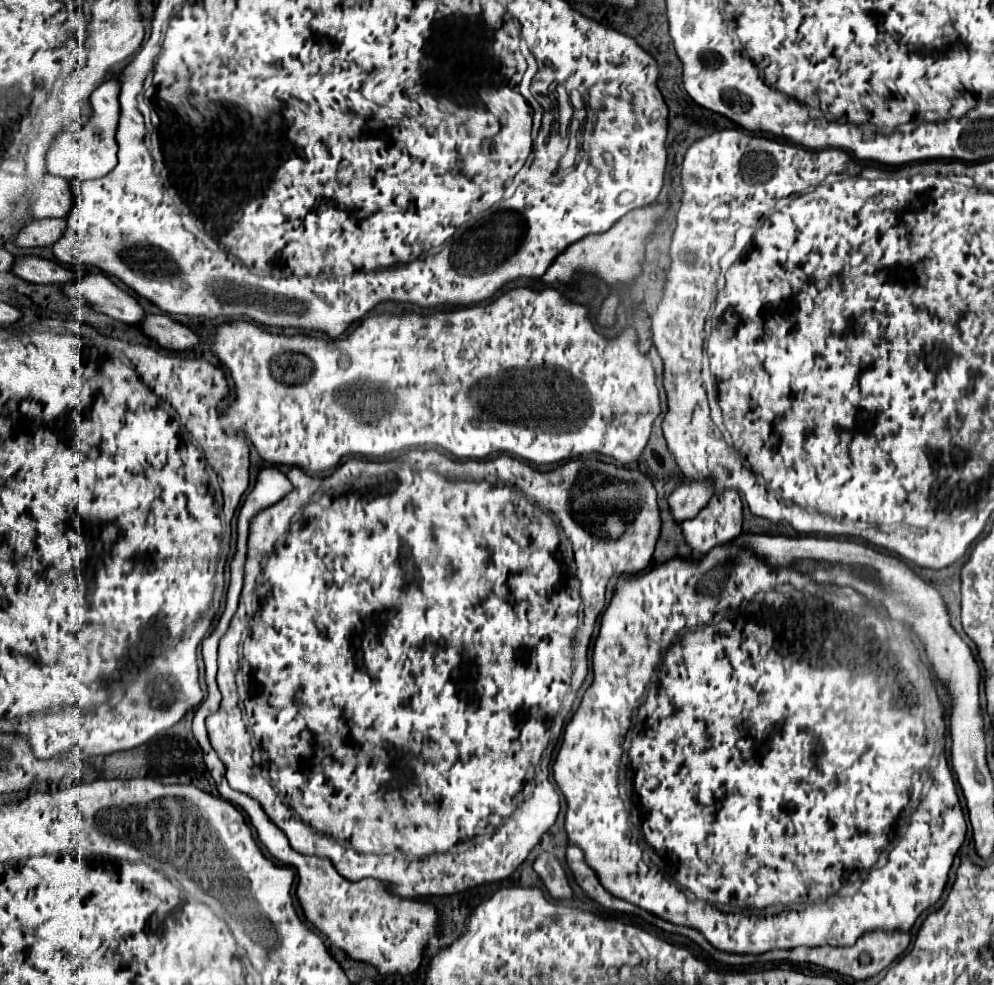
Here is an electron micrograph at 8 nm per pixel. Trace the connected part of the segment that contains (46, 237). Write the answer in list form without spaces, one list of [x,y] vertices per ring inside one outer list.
[[[44,218],[44,220],[34,220],[28,226],[24,226],[18,236],[16,244],[18,246],[48,246],[62,236],[62,228],[66,228],[66,218]]]

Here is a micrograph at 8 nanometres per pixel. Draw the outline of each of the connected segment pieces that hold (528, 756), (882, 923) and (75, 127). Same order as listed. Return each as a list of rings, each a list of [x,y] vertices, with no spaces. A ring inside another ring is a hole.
[[[420,450],[420,472],[404,468],[396,458],[382,462],[350,458],[326,478],[318,480],[298,468],[292,468],[288,472],[288,480],[294,490],[278,504],[266,508],[266,512],[258,512],[254,522],[250,522],[244,572],[246,584],[254,584],[250,590],[256,592],[254,598],[258,598],[258,610],[254,612],[252,608],[248,614],[250,606],[246,604],[246,586],[240,608],[234,614],[228,632],[222,636],[218,650],[218,686],[222,692],[222,704],[216,714],[206,718],[206,730],[212,746],[226,766],[230,786],[258,800],[270,820],[288,836],[290,846],[296,852],[330,858],[338,874],[346,880],[388,880],[394,894],[416,898],[448,896],[508,878],[526,860],[548,828],[552,828],[560,812],[560,796],[548,782],[548,765],[588,673],[588,630],[594,628],[596,618],[604,608],[606,586],[610,578],[626,572],[640,572],[650,564],[662,530],[658,492],[652,478],[638,470],[602,462],[596,456],[578,456],[554,470],[538,472],[510,456],[498,456],[486,462],[456,462],[436,450]],[[314,502],[318,502],[318,508],[308,508],[308,504]],[[434,540],[438,542],[438,566],[434,566]],[[542,540],[550,544],[550,556],[534,556],[534,548],[542,552]],[[500,546],[502,566],[498,566],[498,570],[502,570],[502,608],[498,610],[498,604],[488,602],[492,592],[488,572],[494,566],[490,556],[492,552],[498,552]],[[246,628],[250,632],[242,642],[242,656],[246,658],[244,670],[248,672],[248,698],[240,706],[234,676],[238,672],[238,644]],[[278,676],[286,676],[286,684],[290,684],[290,692],[286,692],[286,696],[278,696]]]
[[[728,542],[728,544],[726,544],[726,546],[716,546],[716,548],[712,548],[712,550],[710,550],[710,552],[708,552],[708,554],[704,554],[704,556],[696,556],[696,558],[680,558],[680,556],[676,556],[676,558],[672,558],[672,560],[668,560],[668,562],[664,562],[664,564],[660,564],[660,566],[656,566],[656,568],[652,568],[652,570],[648,570],[648,572],[646,572],[646,574],[642,574],[642,576],[636,576],[636,580],[634,580],[634,578],[624,578],[624,576],[620,576],[620,578],[618,578],[618,582],[616,582],[616,590],[614,590],[614,596],[612,596],[612,600],[610,600],[610,604],[608,604],[608,608],[606,608],[606,612],[604,612],[604,614],[602,614],[602,622],[600,622],[600,632],[598,632],[598,638],[596,638],[596,642],[594,642],[594,652],[592,652],[592,670],[594,670],[594,682],[592,682],[592,684],[590,684],[590,688],[588,688],[588,690],[586,690],[586,692],[584,692],[584,696],[582,696],[582,702],[580,702],[580,706],[578,706],[578,710],[576,710],[576,712],[574,712],[574,716],[572,716],[572,720],[570,720],[570,722],[568,722],[568,726],[566,726],[566,730],[564,730],[564,738],[562,738],[562,746],[560,746],[560,750],[558,750],[558,754],[556,754],[556,760],[554,760],[554,764],[552,764],[552,772],[554,772],[554,780],[556,780],[556,784],[558,784],[558,788],[560,788],[560,790],[562,790],[562,794],[564,794],[564,798],[566,798],[566,804],[568,804],[568,810],[566,810],[566,824],[564,824],[564,828],[566,828],[566,834],[568,834],[568,842],[570,842],[570,844],[572,844],[572,846],[578,846],[578,848],[580,848],[580,850],[582,850],[582,852],[584,852],[584,860],[586,860],[586,864],[588,864],[588,866],[590,866],[590,868],[592,868],[592,870],[594,870],[594,872],[596,872],[596,876],[598,876],[598,880],[600,880],[600,884],[602,884],[602,886],[604,886],[604,888],[606,888],[606,890],[608,890],[608,892],[610,892],[610,894],[612,894],[612,896],[616,896],[616,898],[622,898],[622,900],[626,900],[626,902],[630,902],[630,904],[636,904],[636,906],[640,906],[640,908],[644,908],[644,910],[646,910],[646,912],[650,912],[650,914],[654,914],[654,916],[658,916],[658,918],[662,918],[662,920],[666,920],[666,922],[672,922],[672,924],[682,924],[682,926],[688,926],[688,928],[698,928],[698,932],[702,932],[702,934],[704,934],[704,936],[706,936],[706,940],[708,940],[708,942],[710,942],[710,944],[712,944],[712,946],[714,946],[714,948],[718,948],[718,950],[722,950],[722,952],[728,952],[728,954],[764,954],[764,952],[770,952],[770,950],[778,950],[778,948],[782,948],[782,950],[790,950],[790,948],[796,948],[796,946],[826,946],[826,944],[828,944],[828,946],[852,946],[852,944],[854,944],[854,942],[856,942],[856,940],[858,940],[858,938],[860,938],[860,936],[862,936],[862,934],[866,934],[866,932],[872,932],[872,930],[884,930],[884,932],[892,932],[892,930],[902,930],[902,932],[908,932],[908,930],[910,930],[910,928],[912,928],[912,926],[914,926],[914,922],[916,922],[916,918],[918,918],[918,916],[920,916],[920,914],[922,914],[922,912],[924,912],[924,910],[928,910],[928,908],[930,908],[930,906],[934,906],[934,904],[936,904],[936,902],[938,902],[938,900],[940,900],[940,896],[942,896],[942,892],[944,892],[944,888],[946,888],[946,882],[948,882],[948,872],[950,872],[950,866],[952,866],[952,862],[954,862],[954,856],[956,856],[956,852],[958,852],[958,848],[960,848],[960,846],[962,846],[962,842],[964,842],[964,836],[966,836],[966,822],[964,822],[964,814],[962,814],[962,808],[960,808],[960,800],[958,800],[958,792],[956,792],[956,784],[954,784],[954,778],[952,778],[952,772],[950,772],[950,768],[948,768],[948,764],[946,764],[946,760],[944,760],[944,754],[943,754],[943,753],[942,753],[942,754],[941,754],[941,755],[940,755],[940,758],[938,758],[938,764],[936,764],[936,766],[934,766],[934,768],[930,768],[930,760],[932,760],[932,758],[934,758],[934,745],[943,745],[943,744],[944,744],[944,734],[945,734],[945,729],[946,729],[946,721],[945,721],[945,707],[944,707],[944,705],[943,705],[943,704],[942,704],[942,702],[940,702],[940,700],[938,700],[938,694],[936,694],[936,690],[935,690],[935,688],[934,688],[934,686],[933,686],[933,679],[932,679],[932,677],[934,677],[934,676],[933,676],[933,673],[934,673],[934,672],[932,672],[932,668],[930,668],[930,666],[928,666],[928,660],[926,660],[926,648],[924,648],[924,651],[923,651],[923,652],[922,652],[922,655],[921,655],[921,652],[920,652],[920,653],[919,653],[919,647],[916,647],[916,646],[914,646],[914,644],[913,644],[913,631],[914,631],[914,628],[912,628],[912,626],[910,626],[910,624],[908,624],[908,622],[900,622],[900,620],[890,620],[890,614],[888,614],[888,610],[886,610],[886,608],[884,608],[884,604],[882,604],[882,602],[880,602],[880,600],[866,600],[866,602],[864,602],[864,600],[866,600],[866,598],[864,598],[864,596],[862,596],[862,594],[856,594],[856,592],[854,592],[854,590],[850,590],[850,588],[838,588],[838,586],[828,586],[828,584],[818,584],[818,582],[814,582],[814,580],[812,580],[812,578],[810,578],[810,576],[804,576],[804,574],[800,574],[800,572],[796,572],[796,570],[790,570],[790,568],[770,568],[770,566],[768,566],[768,564],[766,564],[766,560],[764,560],[764,558],[760,558],[760,556],[758,556],[758,554],[756,554],[756,552],[750,552],[750,548],[742,548],[742,546],[736,546],[736,542]],[[670,644],[686,644],[686,648],[680,648],[680,650],[678,650],[678,648],[670,648]],[[871,668],[872,668],[872,669],[873,669],[873,670],[874,670],[874,671],[875,671],[875,672],[876,672],[876,674],[877,674],[877,680],[876,680],[876,683],[875,683],[875,684],[876,684],[876,687],[875,687],[875,688],[872,688],[872,686],[870,686],[870,685],[866,685],[866,672],[869,672],[869,673],[871,673]],[[650,686],[654,686],[654,690],[656,690],[656,694],[654,694],[654,698],[648,698],[648,696],[646,696],[646,698],[644,698],[644,702],[640,702],[640,696],[642,696],[642,694],[644,694],[644,690],[648,690],[648,688],[650,688]],[[732,706],[740,706],[740,708],[742,708],[742,716],[738,716],[738,722],[732,722],[732,718],[730,718],[730,716],[732,716]],[[632,714],[636,714],[636,732],[638,732],[638,734],[646,734],[646,756],[630,756],[630,770],[632,770],[632,772],[634,772],[634,776],[632,776],[632,786],[634,786],[634,792],[636,792],[636,796],[638,796],[638,800],[640,800],[640,814],[642,814],[642,824],[640,824],[640,832],[642,832],[642,840],[644,840],[644,842],[646,842],[646,846],[648,846],[648,848],[650,848],[650,850],[648,850],[648,856],[646,856],[646,854],[644,854],[644,850],[640,850],[640,846],[638,846],[638,844],[636,844],[636,840],[634,840],[634,838],[632,838],[632,836],[630,836],[630,824],[628,824],[628,812],[626,812],[626,807],[625,807],[625,802],[624,802],[624,801],[623,801],[623,800],[620,800],[620,794],[618,794],[618,786],[617,786],[617,783],[618,783],[618,776],[617,776],[617,775],[618,775],[618,774],[620,774],[620,773],[621,773],[621,772],[622,772],[622,771],[624,771],[624,769],[622,769],[622,766],[621,766],[621,763],[620,763],[620,761],[621,761],[621,756],[622,756],[622,752],[620,752],[620,750],[618,750],[618,756],[616,756],[616,748],[614,748],[614,746],[620,746],[620,744],[622,744],[622,740],[624,740],[624,734],[626,734],[626,732],[628,732],[628,728],[630,728],[630,724],[632,724]],[[732,724],[738,724],[738,730],[732,730]],[[926,780],[930,780],[930,782],[932,782],[932,784],[930,784],[930,786],[928,786],[928,790],[926,790],[926,794],[924,794],[924,798],[920,798],[920,794],[922,794],[922,792],[924,792],[924,786],[926,786]],[[742,788],[746,788],[746,796],[750,796],[750,798],[744,798],[744,800],[742,800],[742,794],[738,794],[738,790],[742,790]],[[910,802],[918,802],[918,806],[916,806],[916,808],[914,808],[914,812],[912,812],[912,816],[910,816],[910,822],[908,822],[908,826],[906,826],[906,832],[904,832],[904,834],[902,834],[902,836],[900,836],[900,838],[898,838],[898,818],[900,818],[900,816],[902,816],[902,812],[904,812],[904,810],[906,810],[906,808],[904,808],[904,804],[910,804]],[[892,842],[896,842],[896,844],[894,844],[894,848],[892,848],[892,850],[890,850],[890,854],[888,854],[888,862],[886,862],[886,864],[884,864],[884,866],[882,866],[882,868],[880,868],[880,870],[874,870],[874,868],[872,868],[872,866],[874,866],[874,864],[876,864],[876,862],[878,862],[878,856],[880,856],[880,854],[882,854],[882,852],[884,852],[884,850],[888,850],[888,846],[890,846],[890,844],[892,844]],[[842,886],[854,886],[854,890],[852,890],[852,892],[840,892],[840,890],[842,890]],[[686,890],[688,890],[688,892],[692,892],[692,896],[686,896],[686,894],[684,894],[684,892],[686,892]],[[776,906],[788,906],[788,908],[796,908],[796,910],[790,910],[790,912],[788,912],[788,914],[786,914],[786,912],[782,912],[782,914],[776,914],[776,916],[768,916],[768,914],[758,914],[758,912],[764,912],[764,910],[774,910],[774,908],[776,908]],[[720,908],[740,908],[740,910],[742,910],[742,908],[754,908],[754,912],[756,912],[756,914],[758,914],[758,916],[750,916],[750,918],[748,918],[748,916],[744,916],[744,914],[734,914],[734,912],[732,912],[732,914],[726,914],[726,912],[720,912]]]
[[[120,72],[114,74],[112,78],[108,78],[106,82],[102,82],[98,86],[98,90],[92,92],[92,96],[90,96],[92,116],[88,118],[86,124],[74,122],[56,136],[56,140],[52,142],[52,146],[46,154],[48,174],[56,174],[66,180],[88,180],[88,178],[102,178],[108,172],[112,172],[112,168],[116,168],[116,164],[118,164],[116,126],[118,126],[118,116],[120,116],[118,76],[120,76]]]

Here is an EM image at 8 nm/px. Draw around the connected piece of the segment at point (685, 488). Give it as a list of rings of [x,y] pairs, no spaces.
[[[706,478],[706,480],[698,480],[698,482],[678,486],[672,492],[668,502],[670,502],[674,518],[684,522],[684,520],[694,518],[708,504],[708,500],[712,496],[714,496],[714,480]]]

